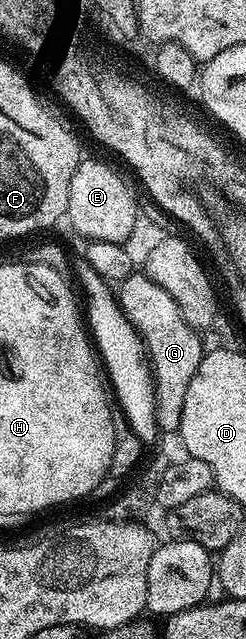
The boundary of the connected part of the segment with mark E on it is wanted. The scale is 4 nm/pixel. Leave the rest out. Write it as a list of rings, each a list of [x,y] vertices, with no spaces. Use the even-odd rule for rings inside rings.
[[[83,159],[79,163],[72,174],[66,216],[71,226],[83,236],[83,241],[125,244],[139,215],[140,209],[129,186],[104,161]]]

